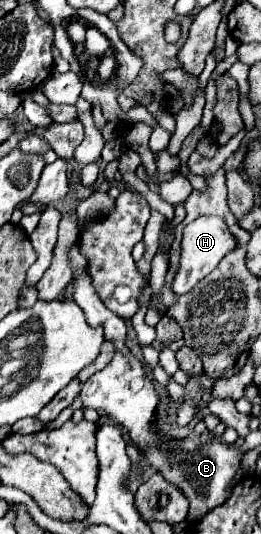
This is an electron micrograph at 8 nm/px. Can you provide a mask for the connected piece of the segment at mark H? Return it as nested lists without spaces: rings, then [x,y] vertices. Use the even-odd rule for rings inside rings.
[[[199,217],[193,223],[189,223],[183,231],[183,241],[181,241],[181,263],[179,263],[179,271],[171,283],[171,289],[177,295],[187,293],[189,289],[193,289],[193,285],[197,281],[201,281],[201,277],[209,275],[221,257],[225,257],[225,253],[229,253],[229,249],[235,245],[233,235],[229,233],[225,221],[221,221],[219,217]]]

